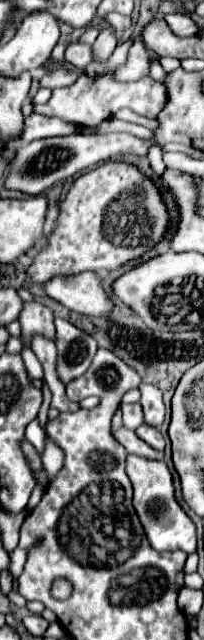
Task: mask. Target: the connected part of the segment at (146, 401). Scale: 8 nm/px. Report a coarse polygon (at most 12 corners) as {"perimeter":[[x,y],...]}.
{"perimeter":[[141,385],[145,423],[161,427],[165,417],[159,387]]}

